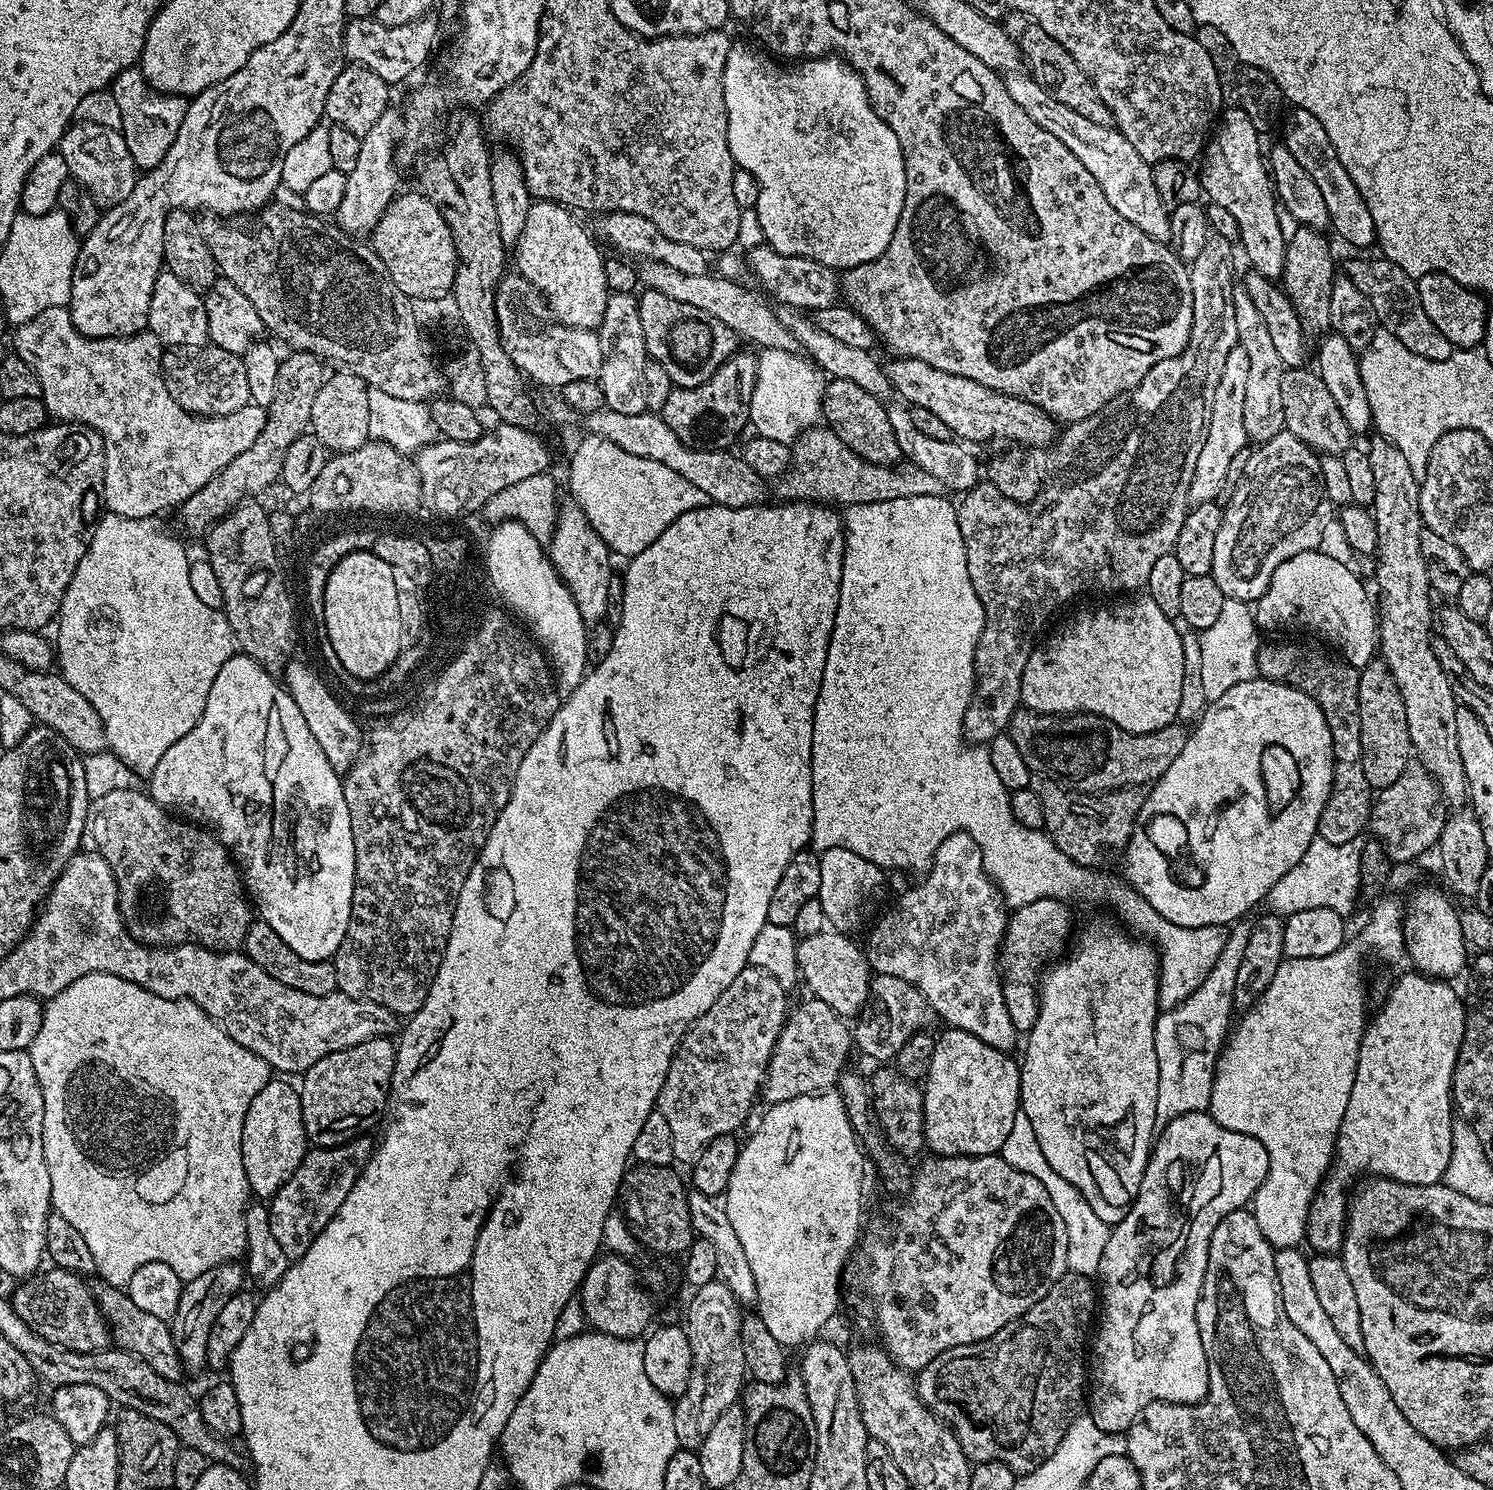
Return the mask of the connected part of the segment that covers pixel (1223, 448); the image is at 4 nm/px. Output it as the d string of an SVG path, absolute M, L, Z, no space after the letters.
M1239 346L1234 350L1230 350L1230 354L1226 357L1226 367L1222 370L1222 382L1218 382L1218 390L1214 390L1214 406L1210 410L1202 454L1198 454L1198 466L1194 466L1194 478L1190 478L1189 505L1210 502L1216 499L1216 496L1224 488L1225 480L1229 479L1231 472L1228 471L1231 470L1232 463L1236 460L1236 455L1243 450L1244 444L1247 445L1249 443L1249 438L1246 434L1246 422L1242 422L1243 407L1246 406L1246 381L1248 375L1250 375L1250 361L1246 350Z

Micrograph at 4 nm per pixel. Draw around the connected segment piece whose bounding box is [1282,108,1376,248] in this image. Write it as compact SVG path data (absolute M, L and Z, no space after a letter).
M1292 108L1287 113L1284 124L1284 136L1282 143L1288 147L1290 154L1298 158L1298 162L1314 178L1315 184L1322 190L1322 199L1326 201L1329 225L1348 244L1363 244L1364 247L1373 247L1376 244L1376 227L1374 218L1370 218L1366 202L1360 196L1358 186L1350 178L1350 174L1344 172L1342 162L1336 157L1334 142L1326 138L1326 129L1310 114L1310 110Z

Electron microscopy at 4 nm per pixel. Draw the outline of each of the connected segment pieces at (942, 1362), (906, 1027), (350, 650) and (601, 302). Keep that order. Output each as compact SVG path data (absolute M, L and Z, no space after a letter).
M1067 1271L1050 1286L1046 1298L1034 1302L1026 1314L1002 1326L989 1340L954 1346L919 1369L915 1377L917 1396L952 1429L973 1465L1002 1462L1012 1472L1023 1474L1042 1466L1058 1450L1058 1442L1086 1404L1084 1347L1089 1347L1090 1329L1098 1312L1098 1292L1092 1284L1089 1277Z
M875 975L870 985L870 998L874 1010L872 1015L861 1017L856 1028L853 1027L853 1043L859 1052L861 1050L878 1064L893 1061L909 1038L916 1032L927 1029L930 1026L928 1024L936 1018L925 996L905 979L894 975Z
M371 551L346 552L345 556L330 570L325 583L322 631L328 635L330 646L342 666L360 680L372 680L400 656L403 642L403 626L399 618L398 590L395 588L396 570Z
M536 200L530 214L526 214L526 228L522 230L522 238L514 245L515 271L526 278L540 291L548 309L552 311L559 324L571 328L591 328L596 330L603 321L608 300L608 287L606 286L605 257L600 256L594 241L588 237L588 232L575 220L573 213L563 204L553 204L551 200Z

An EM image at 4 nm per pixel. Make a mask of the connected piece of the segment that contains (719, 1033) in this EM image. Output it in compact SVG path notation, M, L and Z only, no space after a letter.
M746 966L738 974L738 978L734 978L734 982L730 982L730 986L722 990L718 1002L714 1002L714 1006L710 1006L710 1010L706 1010L702 1018L695 1020L680 1039L670 1062L670 1070L666 1074L666 1082L662 1082L662 1090L656 1099L656 1108L670 1125L674 1161L677 1165L696 1164L698 1158L702 1158L702 1150L706 1150L706 1146L710 1146L714 1138L739 1133L744 1119L752 1112L752 1103L761 1095L772 1051L790 1011L788 996L789 993L773 974L764 969Z

